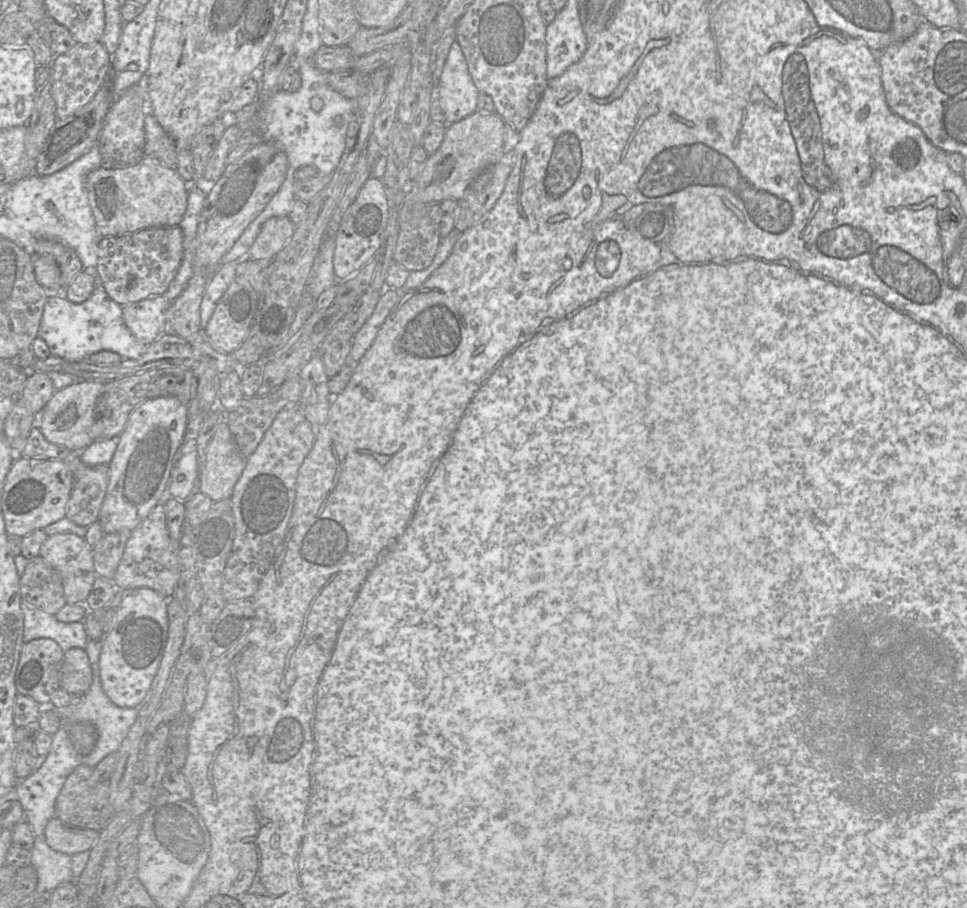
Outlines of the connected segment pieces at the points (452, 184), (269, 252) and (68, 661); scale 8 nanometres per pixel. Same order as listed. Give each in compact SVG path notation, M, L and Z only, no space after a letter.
M475 111L471 115L465 117L464 119L451 123L447 125L446 132L444 139L440 145L440 147L437 149L437 151L428 156L428 159L425 163L425 166L420 174L420 176L417 178L417 180L412 182L412 186L416 186L418 190L418 198L420 201L422 201L425 204L431 204L431 203L440 203L442 200L445 199L454 199L454 200L460 200L462 196L464 195L464 192L466 191L467 187L470 185L470 183L483 171L494 165L502 156L503 146L504 146L504 135L506 133L506 123L504 120L496 113L496 112L487 112L487 111Z
M288 216L269 218L251 246L247 258L256 261L271 261L288 243L295 226Z
M71 648L64 653L60 688L68 693L86 693L92 684L92 669L85 649Z

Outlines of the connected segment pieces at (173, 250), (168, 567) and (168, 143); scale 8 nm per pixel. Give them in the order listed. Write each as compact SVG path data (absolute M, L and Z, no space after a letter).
M179 226L153 227L133 234L101 238L96 268L108 296L123 307L164 294L180 266L183 238Z
M159 503L132 531L116 569L113 584L116 589L122 592L149 588L165 599L170 599L174 595L174 590L179 579L179 549L179 541L174 541L169 535L164 505Z
M152 112L145 116L144 132L146 136L144 158L175 168L177 164L175 142L162 128Z

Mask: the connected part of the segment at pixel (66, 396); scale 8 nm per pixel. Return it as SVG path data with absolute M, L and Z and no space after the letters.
M81 380L64 389L55 390L40 415L34 416L34 426L41 430L49 442L64 446L73 453L80 453L94 441L89 435L89 428L94 422L94 409L104 386L105 382Z

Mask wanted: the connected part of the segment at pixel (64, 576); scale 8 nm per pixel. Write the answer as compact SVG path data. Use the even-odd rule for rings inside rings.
M72 533L48 536L40 557L60 575L68 604L84 604L97 577L93 549L84 538Z

